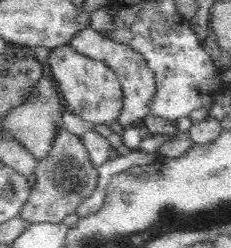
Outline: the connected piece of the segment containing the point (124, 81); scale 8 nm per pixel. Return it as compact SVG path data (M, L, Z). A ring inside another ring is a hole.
M90 26L82 28L77 34L74 34L68 45L89 58L103 61L119 77L121 89L123 89L123 112L119 114L116 122L121 124L125 130L134 124L143 122L150 114L150 100L155 96L156 91L154 72L149 68L145 57L131 49L129 44L109 40Z

